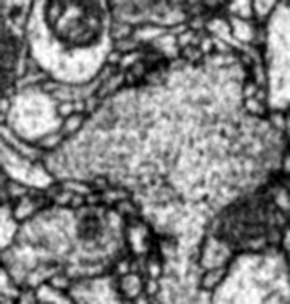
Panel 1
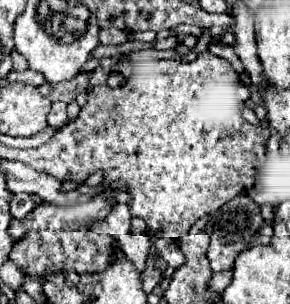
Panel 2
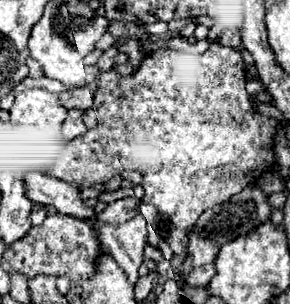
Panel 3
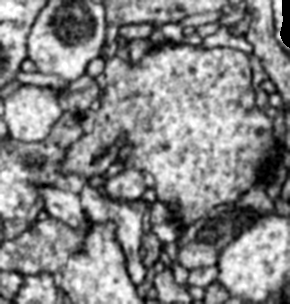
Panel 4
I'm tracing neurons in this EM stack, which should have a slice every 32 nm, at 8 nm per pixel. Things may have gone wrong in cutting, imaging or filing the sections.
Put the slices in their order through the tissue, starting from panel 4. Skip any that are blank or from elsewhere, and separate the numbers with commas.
4, 3, 2, 1

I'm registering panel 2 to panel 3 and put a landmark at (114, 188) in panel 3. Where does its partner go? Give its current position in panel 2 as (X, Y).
(99, 180)

